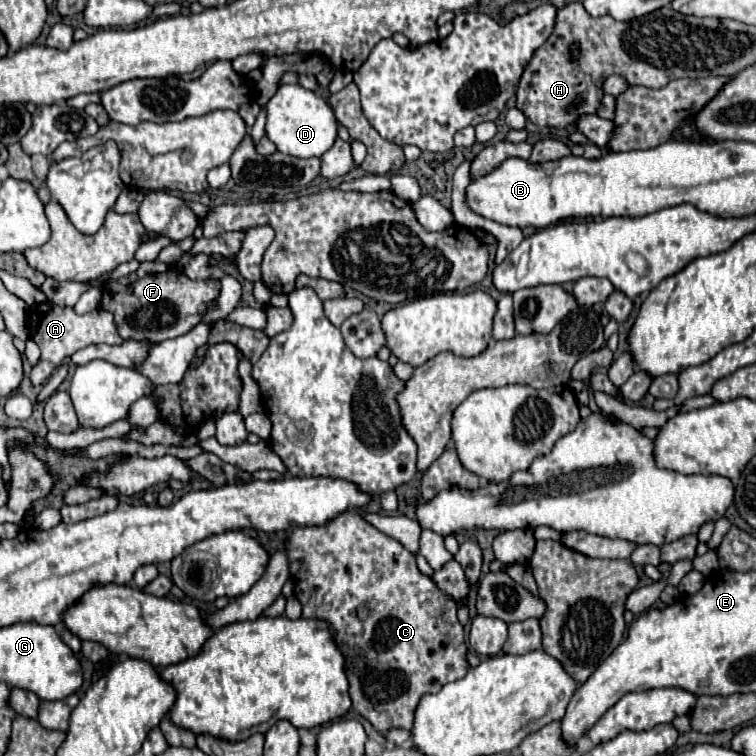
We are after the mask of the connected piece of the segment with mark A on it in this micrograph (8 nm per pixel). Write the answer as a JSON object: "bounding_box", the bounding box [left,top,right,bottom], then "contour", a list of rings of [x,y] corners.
{"bounding_box":[30,302,124,386],"contour":[[[44,302],[32,310],[30,320],[32,320],[32,338],[42,350],[38,364],[34,364],[34,368],[30,372],[30,380],[34,386],[42,384],[56,370],[56,366],[60,362],[70,358],[70,354],[78,352],[80,348],[86,348],[90,344],[122,344],[124,342],[120,338],[120,334],[116,332],[112,314],[102,310],[102,308],[96,308],[84,316],[78,316],[74,312],[74,308],[68,308],[68,306],[60,308],[60,306],[54,306],[50,302]]]}

